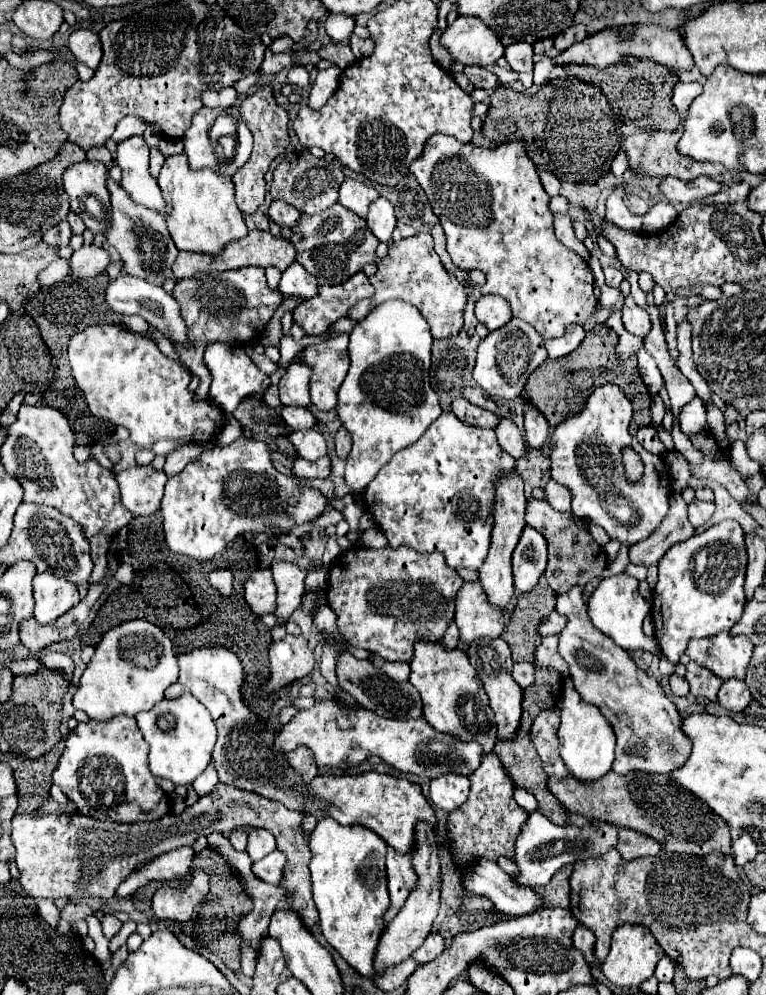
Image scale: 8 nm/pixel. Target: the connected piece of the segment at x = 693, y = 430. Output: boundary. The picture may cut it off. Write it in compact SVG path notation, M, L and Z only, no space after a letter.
M694 397L688 405L682 407L680 411L680 429L686 437L694 437L696 433L706 433L708 423L706 423L706 409L704 409L704 401L700 397Z

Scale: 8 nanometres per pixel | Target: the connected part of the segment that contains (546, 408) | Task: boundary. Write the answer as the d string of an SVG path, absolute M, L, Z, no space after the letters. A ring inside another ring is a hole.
M596 325L586 333L586 339L582 345L570 355L570 357L560 357L558 361L546 359L544 365L540 365L532 375L530 381L526 383L524 395L536 405L536 409L542 411L546 421L556 427L562 419L568 419L572 411L582 407L590 395L592 389L604 385L604 383L616 383L630 399L634 405L634 417L632 425L638 429L642 425L650 425L650 403L652 397L638 373L638 363L634 357L626 361L616 359L616 343L618 335L616 331L608 329L606 325ZM604 371L604 373L602 373Z

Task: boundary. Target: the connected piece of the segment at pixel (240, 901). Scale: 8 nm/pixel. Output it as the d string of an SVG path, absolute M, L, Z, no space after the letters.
M206 847L204 851L194 855L194 869L200 869L204 873L210 875L210 893L206 895L206 899L198 905L198 911L194 913L190 923L182 925L182 933L186 937L190 937L198 949L192 949L204 957L218 957L230 971L240 973L240 945L242 945L242 937L236 937L238 931L238 921L250 913L252 909L252 901L246 895L240 879L232 873L230 865L226 865L224 857L216 851Z

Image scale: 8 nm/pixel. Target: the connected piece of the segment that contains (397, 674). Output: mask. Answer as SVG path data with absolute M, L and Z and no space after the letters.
M372 655L372 663L382 669L390 679L394 681L408 681L408 675L410 675L410 667L406 663L388 663L388 661L382 661L378 655Z

